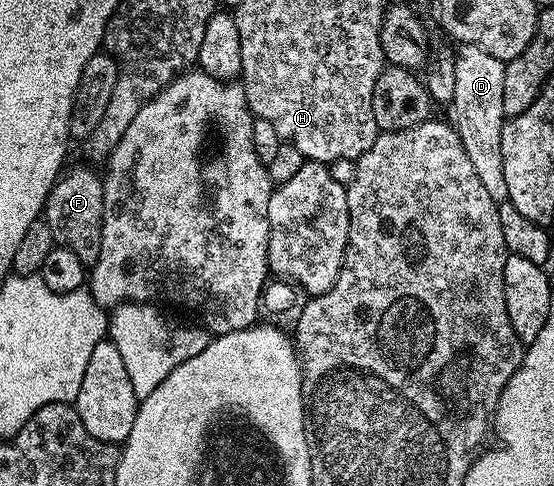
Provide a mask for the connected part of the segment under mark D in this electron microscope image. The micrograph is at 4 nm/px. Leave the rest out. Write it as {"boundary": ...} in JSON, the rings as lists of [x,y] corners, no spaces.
{"boundary":[[[459,45],[454,54],[456,82],[453,101],[449,106],[452,117],[450,120],[465,147],[465,155],[469,155],[478,177],[481,178],[485,191],[489,191],[495,202],[506,202],[505,163],[501,163],[501,131],[505,120],[505,62],[493,59],[489,51],[481,51],[481,47],[476,45]]]}

